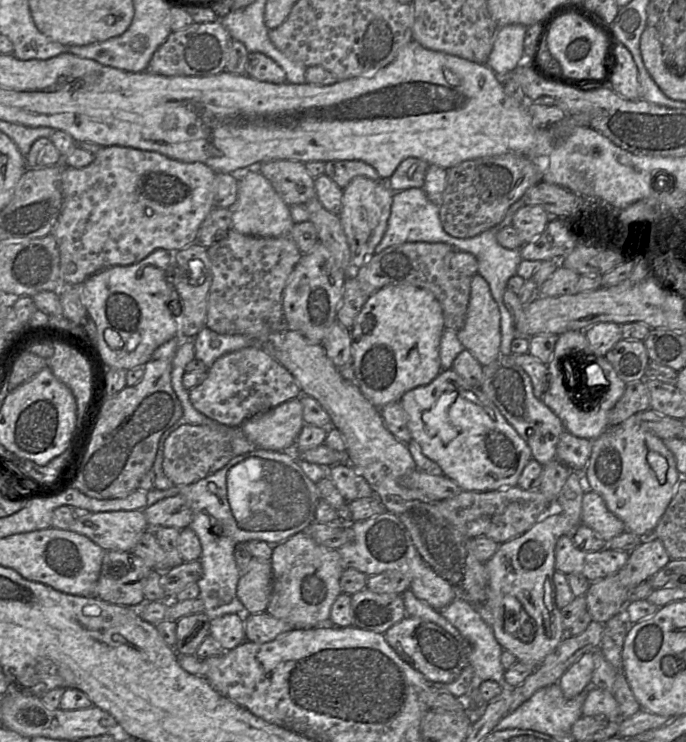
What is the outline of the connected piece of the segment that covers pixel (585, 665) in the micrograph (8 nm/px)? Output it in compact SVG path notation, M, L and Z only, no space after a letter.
M594 651L583 654L561 676L558 684L567 699L579 695L585 688L591 688L594 671Z

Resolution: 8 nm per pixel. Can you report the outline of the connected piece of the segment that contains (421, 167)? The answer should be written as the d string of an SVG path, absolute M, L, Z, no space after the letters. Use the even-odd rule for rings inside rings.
M414 157L406 158L387 180L388 187L393 192L400 192L411 188L422 188L429 166L424 160Z

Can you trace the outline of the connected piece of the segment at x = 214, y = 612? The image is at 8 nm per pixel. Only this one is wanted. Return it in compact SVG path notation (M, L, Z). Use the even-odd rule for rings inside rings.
M257 448L255 451L233 457L228 464L214 474L189 485L173 485L166 490L151 489L147 492L147 506L176 495L183 495L193 512L188 526L198 536L202 553L199 558L203 574L197 581L199 598L204 604L204 614L210 620L226 614L244 614L245 607L237 597L237 584L240 572L234 557L234 548L238 543L251 540L264 541L275 546L293 535L305 531L315 522L319 495L316 483L304 473L293 451L271 451Z

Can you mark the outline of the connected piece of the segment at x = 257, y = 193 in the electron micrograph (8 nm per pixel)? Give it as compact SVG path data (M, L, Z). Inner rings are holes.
M249 171L239 180L237 201L230 209L232 228L241 234L258 237L287 236L294 225L290 207L283 202L271 183L259 171Z

